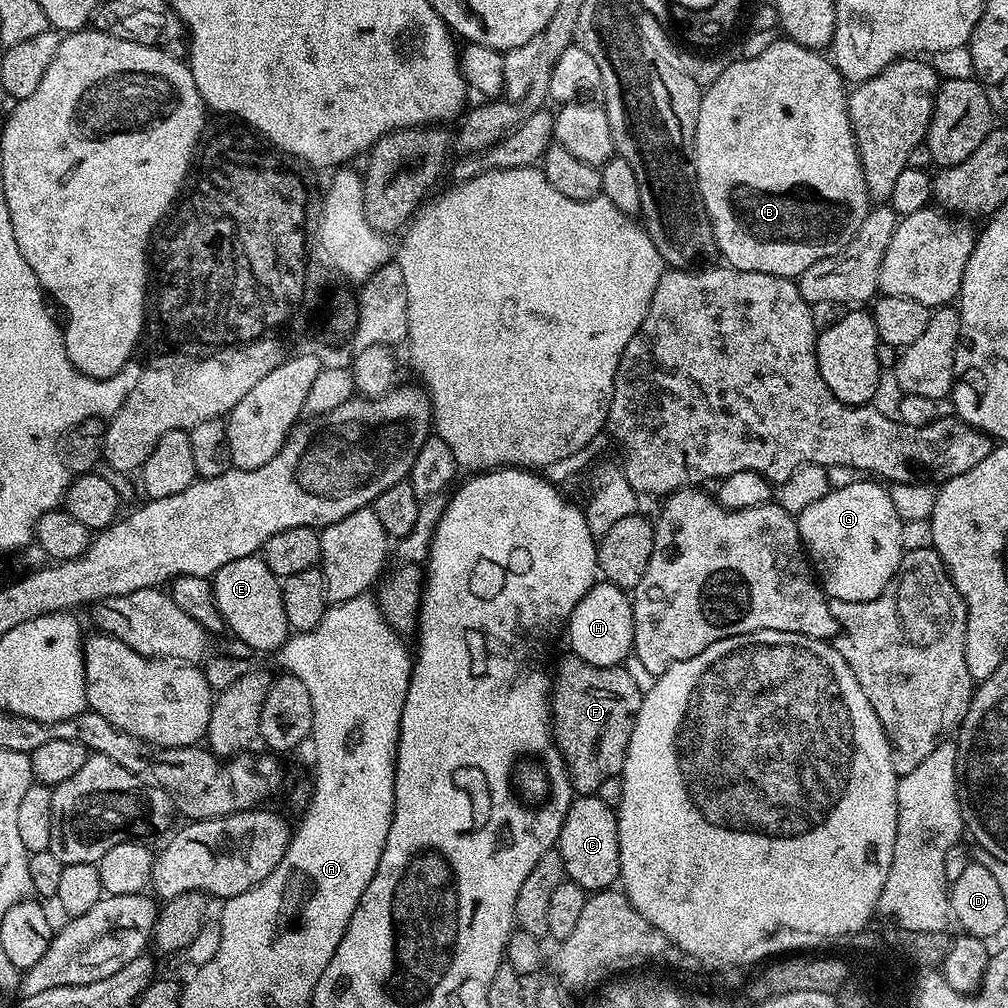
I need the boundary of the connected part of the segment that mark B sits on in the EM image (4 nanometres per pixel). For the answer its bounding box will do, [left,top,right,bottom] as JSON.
[694,38,870,278]

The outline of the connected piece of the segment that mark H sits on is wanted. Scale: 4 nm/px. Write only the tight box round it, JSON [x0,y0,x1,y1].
[566,582,634,666]

